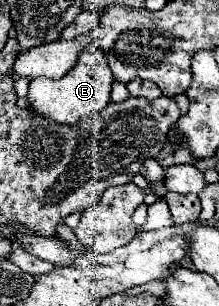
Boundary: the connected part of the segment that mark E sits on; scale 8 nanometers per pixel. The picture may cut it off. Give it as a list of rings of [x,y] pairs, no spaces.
[[[90,45],[80,53],[74,69],[70,69],[70,73],[66,73],[64,77],[56,81],[48,77],[32,79],[28,89],[28,99],[30,99],[32,111],[36,111],[38,115],[70,125],[70,123],[82,121],[88,115],[100,113],[110,101],[112,83],[114,83],[114,77],[102,49],[98,45]]]

